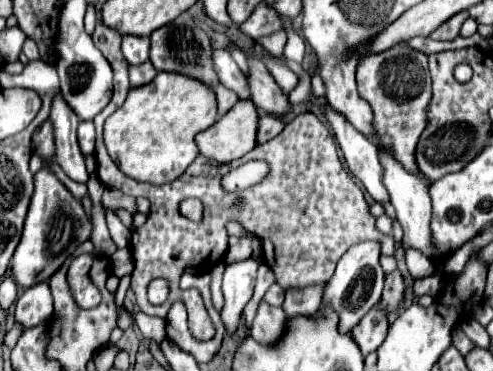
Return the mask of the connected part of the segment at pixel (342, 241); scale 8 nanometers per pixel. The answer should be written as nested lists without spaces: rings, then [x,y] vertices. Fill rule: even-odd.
[[[99,22],[93,34],[93,42],[109,60],[115,72],[113,98],[105,106],[105,110],[101,110],[93,118],[95,128],[97,128],[97,138],[95,138],[97,178],[107,188],[117,188],[129,196],[145,196],[153,204],[147,222],[141,228],[135,228],[131,236],[131,254],[135,260],[135,270],[131,274],[131,290],[137,296],[137,306],[141,312],[149,316],[165,318],[171,304],[177,298],[181,298],[189,314],[189,332],[197,340],[211,340],[213,336],[211,318],[205,310],[201,294],[196,289],[179,290],[179,278],[187,268],[201,266],[207,258],[209,258],[209,264],[221,260],[221,256],[227,252],[227,230],[225,230],[227,220],[237,220],[241,222],[243,228],[253,230],[253,234],[259,236],[265,248],[265,258],[271,258],[265,262],[275,272],[277,284],[283,290],[303,288],[303,286],[329,280],[333,276],[333,270],[339,258],[347,252],[347,244],[359,244],[365,240],[381,240],[385,254],[393,256],[393,248],[395,248],[393,238],[381,234],[375,228],[375,218],[369,214],[369,206],[363,198],[361,188],[353,182],[351,174],[343,170],[343,164],[337,156],[337,146],[333,142],[329,128],[311,112],[299,114],[297,118],[293,118],[277,138],[255,146],[251,152],[247,152],[241,158],[241,162],[211,166],[207,164],[203,156],[197,156],[195,162],[187,168],[185,172],[187,176],[165,186],[143,184],[121,174],[121,170],[117,168],[117,164],[111,160],[111,156],[105,150],[103,124],[109,118],[109,114],[115,112],[125,102],[125,96],[131,88],[129,76],[127,76],[129,64],[125,62],[125,56],[121,54],[121,34],[117,34],[115,30]],[[249,160],[267,160],[271,168],[269,176],[261,184],[241,194],[225,194],[221,188],[221,176],[227,174],[229,168],[239,166]],[[191,196],[199,198],[205,206],[203,222],[191,222],[179,214],[179,202]],[[153,278],[169,280],[169,298],[161,306],[153,306],[147,300],[147,286]]]

